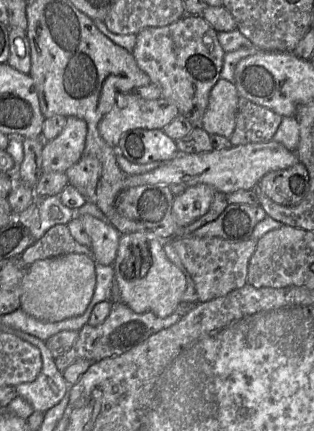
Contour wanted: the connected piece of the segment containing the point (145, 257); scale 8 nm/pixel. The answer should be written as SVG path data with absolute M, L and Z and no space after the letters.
M144 232L122 234L119 239L117 255L113 263L115 283L120 291L120 301L136 313L151 312L158 317L166 317L174 313L181 302L185 291L186 280L182 271L175 266L164 253L164 241Z

